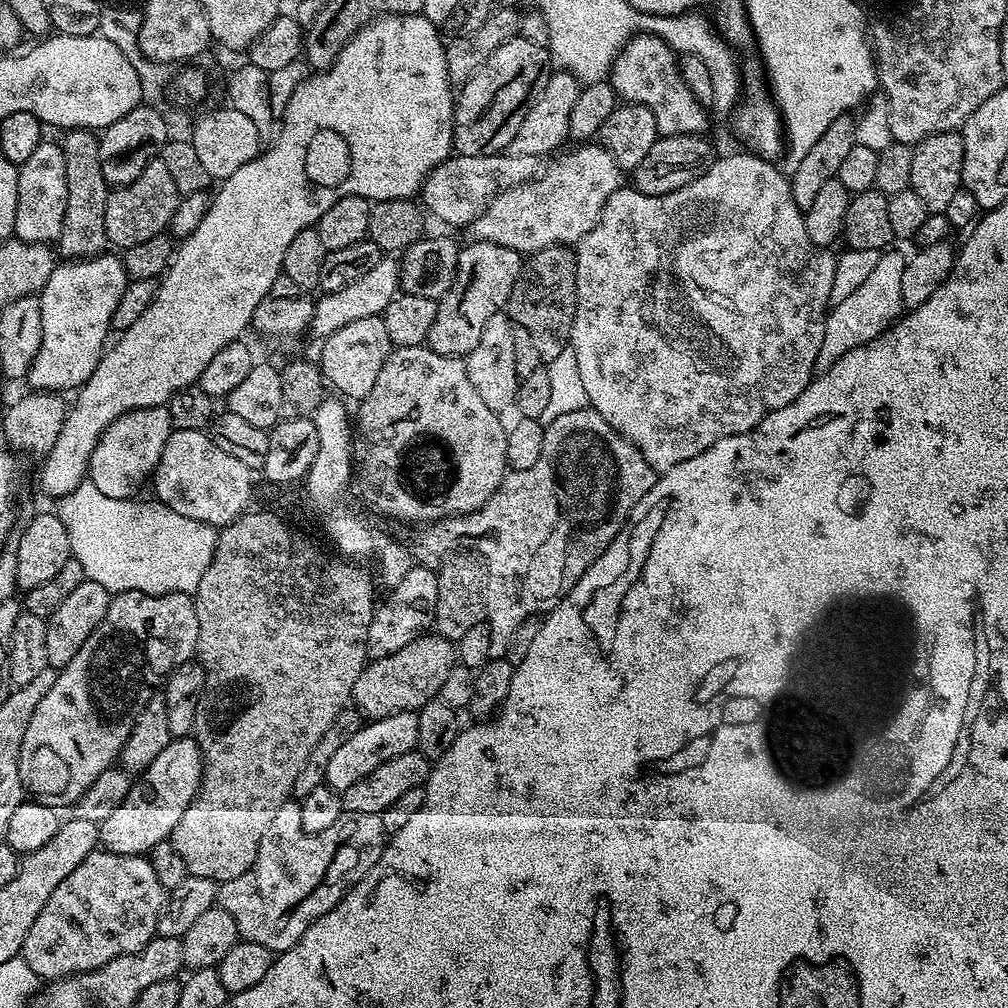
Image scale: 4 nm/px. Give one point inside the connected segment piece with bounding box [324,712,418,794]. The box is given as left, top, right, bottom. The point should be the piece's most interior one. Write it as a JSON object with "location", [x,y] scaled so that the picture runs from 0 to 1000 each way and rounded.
{"location":[374,735]}

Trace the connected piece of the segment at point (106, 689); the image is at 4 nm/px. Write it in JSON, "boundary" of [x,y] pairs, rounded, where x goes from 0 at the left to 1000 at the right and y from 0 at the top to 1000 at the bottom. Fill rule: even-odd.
{"boundary":[[[144,587],[114,588],[105,605],[105,613],[101,613],[97,625],[93,625],[93,629],[89,629],[89,633],[85,633],[81,645],[77,645],[77,649],[73,649],[73,653],[69,653],[67,660],[57,666],[54,681],[50,681],[50,685],[46,685],[46,692],[42,692],[42,696],[38,696],[38,704],[34,704],[34,712],[30,712],[30,720],[26,720],[20,749],[20,763],[25,783],[33,791],[38,792],[41,798],[53,800],[61,800],[60,798],[70,800],[77,792],[81,792],[81,788],[85,788],[85,784],[89,784],[89,780],[93,780],[93,772],[97,772],[101,768],[101,764],[112,761],[118,755],[121,740],[125,740],[125,732],[129,732],[129,724],[133,724],[133,716],[143,707],[145,696],[149,696],[149,692],[156,689],[157,684],[166,676],[171,666],[177,661],[188,658],[194,651],[197,620],[194,596],[186,587],[166,587],[160,591]]]}

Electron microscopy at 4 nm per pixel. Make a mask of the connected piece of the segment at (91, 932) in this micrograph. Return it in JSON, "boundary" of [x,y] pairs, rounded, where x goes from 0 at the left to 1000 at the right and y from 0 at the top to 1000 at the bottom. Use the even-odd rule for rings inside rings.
{"boundary":[[[102,843],[90,845],[85,851],[85,855],[81,855],[81,859],[77,859],[77,863],[71,864],[65,871],[62,871],[62,875],[58,875],[58,880],[54,882],[54,887],[50,887],[50,892],[46,894],[46,899],[42,899],[42,907],[38,907],[38,911],[34,911],[34,919],[30,919],[30,927],[26,927],[26,935],[22,938],[20,948],[26,954],[26,958],[30,958],[30,962],[34,962],[34,966],[44,974],[61,972],[73,966],[97,962],[101,958],[105,958],[105,954],[109,954],[113,950],[132,948],[135,944],[143,943],[143,940],[155,928],[157,907],[163,901],[164,892],[165,882],[161,879],[161,875],[157,875],[157,871],[153,867],[153,859],[148,855],[146,848],[130,849],[129,847],[113,847]]]}

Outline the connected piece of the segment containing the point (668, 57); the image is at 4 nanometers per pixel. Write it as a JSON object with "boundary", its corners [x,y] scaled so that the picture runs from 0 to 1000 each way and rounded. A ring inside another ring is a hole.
{"boundary":[[[636,34],[628,36],[623,44],[611,55],[605,72],[605,82],[612,96],[624,103],[636,103],[649,113],[655,135],[685,133],[692,135],[701,132],[702,111],[687,92],[685,84],[675,72],[672,53],[657,38]]]}

